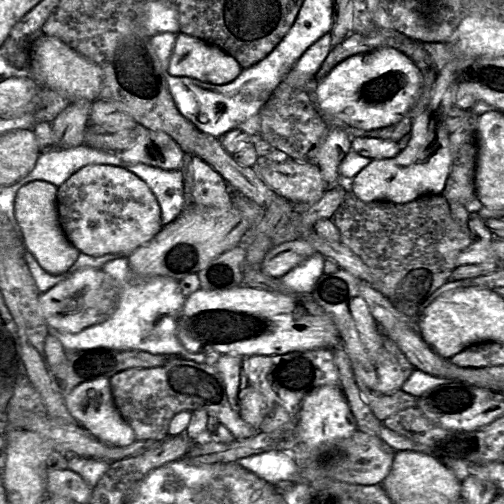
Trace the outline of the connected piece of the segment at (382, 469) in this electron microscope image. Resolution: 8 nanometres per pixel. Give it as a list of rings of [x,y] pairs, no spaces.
[[[356,431],[351,437],[326,447],[326,450],[317,452],[318,466],[324,471],[324,477],[334,481],[357,485],[379,485],[387,476],[393,461],[394,450],[380,437]]]

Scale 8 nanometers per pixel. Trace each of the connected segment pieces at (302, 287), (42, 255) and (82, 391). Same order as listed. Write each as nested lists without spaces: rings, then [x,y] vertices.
[[[315,253],[306,261],[296,266],[281,278],[283,290],[295,295],[311,294],[314,285],[323,274],[325,257]]]
[[[35,180],[19,190],[15,203],[16,218],[22,229],[22,240],[26,250],[34,255],[44,270],[53,275],[68,271],[80,254],[61,228],[57,211],[57,194],[58,187],[54,184]]]
[[[98,378],[76,386],[64,396],[66,407],[77,423],[101,441],[115,446],[128,446],[137,438],[130,425],[117,410],[110,378]]]

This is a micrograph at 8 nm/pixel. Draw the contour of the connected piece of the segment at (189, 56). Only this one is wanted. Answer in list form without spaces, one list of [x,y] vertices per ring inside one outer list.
[[[179,32],[170,58],[169,72],[213,85],[224,85],[241,73],[242,67],[231,55],[193,36]]]

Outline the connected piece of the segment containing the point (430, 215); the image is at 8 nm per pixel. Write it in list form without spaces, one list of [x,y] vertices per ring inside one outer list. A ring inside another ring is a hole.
[[[349,190],[331,220],[340,232],[340,243],[357,255],[377,276],[376,289],[402,315],[416,323],[431,294],[447,283],[456,267],[458,255],[474,242],[468,225],[456,221],[449,202],[442,194],[425,194],[399,204],[388,201],[364,202]]]

